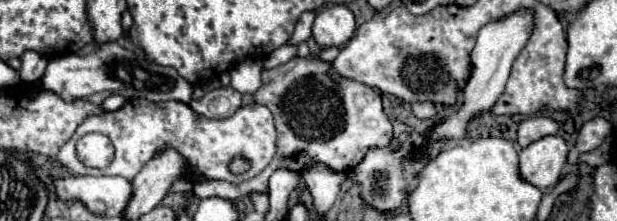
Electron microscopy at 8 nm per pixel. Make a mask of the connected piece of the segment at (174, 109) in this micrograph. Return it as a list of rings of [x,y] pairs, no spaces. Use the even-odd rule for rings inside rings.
[[[131,99],[117,111],[103,111],[99,115],[87,117],[77,127],[75,135],[61,147],[57,161],[75,175],[119,175],[127,181],[133,181],[133,177],[141,171],[141,165],[145,165],[145,161],[151,161],[157,153],[161,153],[161,149],[175,149],[177,153],[181,153],[181,157],[185,157],[185,171],[189,181],[199,181],[205,177],[241,183],[261,173],[275,155],[273,115],[269,113],[269,109],[265,109],[265,105],[253,103],[237,109],[235,115],[227,119],[207,119],[181,101],[153,103],[145,99]],[[91,131],[107,135],[115,147],[113,163],[101,171],[83,167],[83,163],[75,157],[77,139]],[[235,155],[243,155],[251,161],[251,169],[247,173],[233,175],[229,171],[229,161]]]

